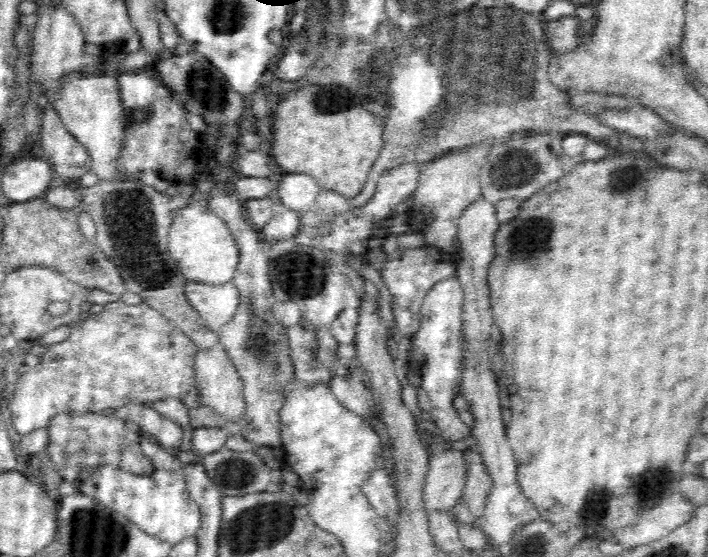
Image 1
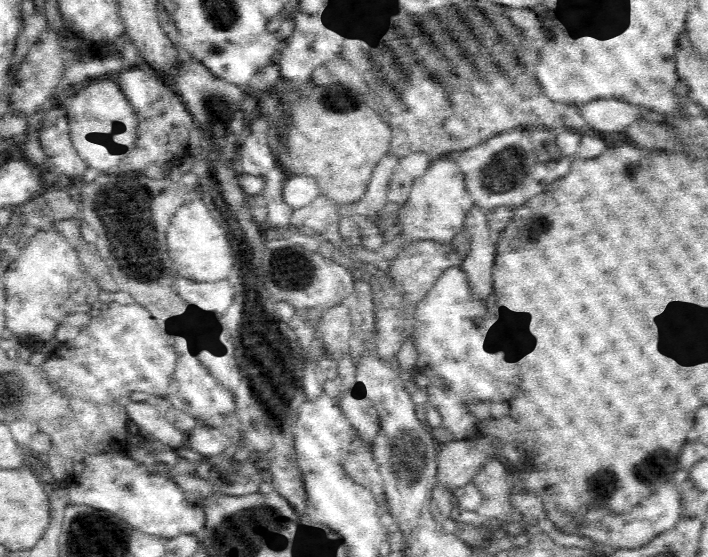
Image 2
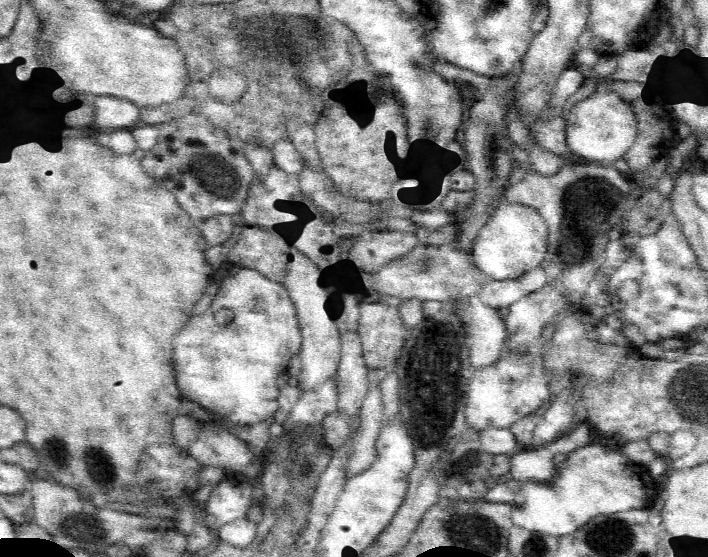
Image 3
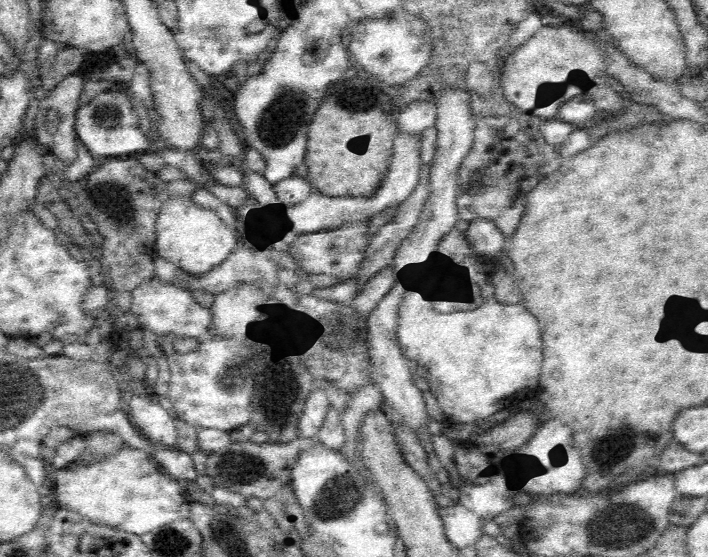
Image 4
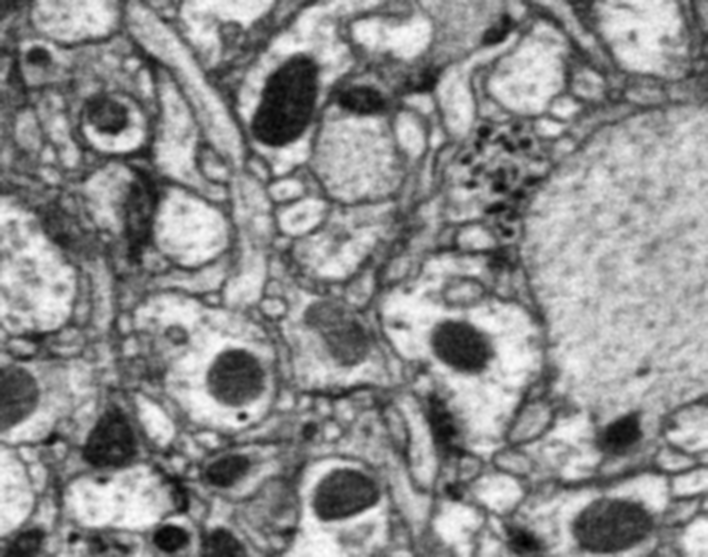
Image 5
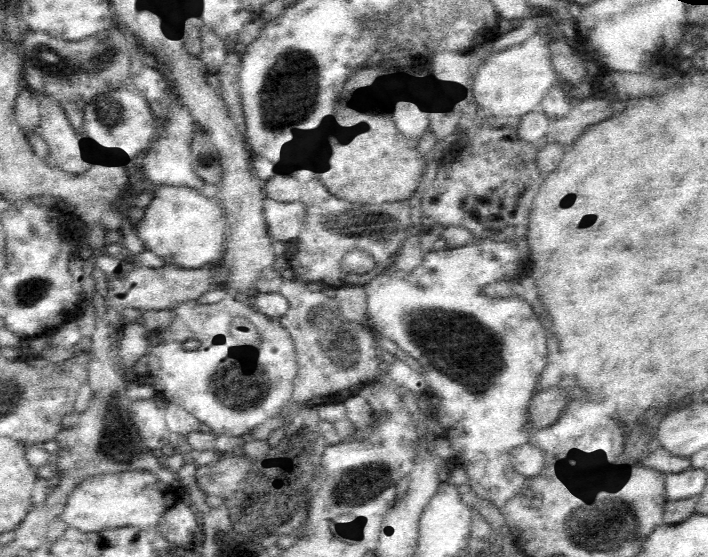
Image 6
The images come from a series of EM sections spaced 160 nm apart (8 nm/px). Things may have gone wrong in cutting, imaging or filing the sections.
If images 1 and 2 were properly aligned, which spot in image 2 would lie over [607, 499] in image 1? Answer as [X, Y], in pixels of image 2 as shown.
[607, 499]

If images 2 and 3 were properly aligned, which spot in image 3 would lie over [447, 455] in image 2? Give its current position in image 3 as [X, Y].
[260, 455]

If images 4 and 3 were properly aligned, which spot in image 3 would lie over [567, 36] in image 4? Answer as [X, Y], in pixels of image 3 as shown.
[140, 36]

